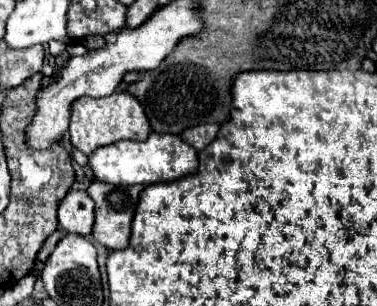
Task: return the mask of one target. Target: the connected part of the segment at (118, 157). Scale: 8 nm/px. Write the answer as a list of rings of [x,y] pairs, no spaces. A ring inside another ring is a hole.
[[[151,134],[145,142],[115,142],[101,146],[89,156],[89,168],[95,180],[113,186],[135,186],[135,184],[157,184],[171,182],[197,170],[197,152],[179,136]]]

